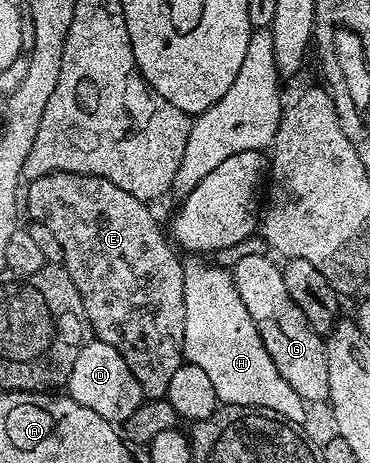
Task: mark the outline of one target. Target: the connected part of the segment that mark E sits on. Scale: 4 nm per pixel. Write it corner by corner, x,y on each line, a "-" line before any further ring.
46,174
26,183
26,189
30,217
49,228
61,243
61,265
73,276
77,292
81,292
83,317
90,333
92,330
98,341
121,352
125,364
129,364
141,384
144,399
166,398
173,372
185,361
185,284
180,255
175,255
176,247
166,233
163,235
158,220
151,215
152,207
125,192
125,188
117,188
117,184
109,180
88,174

